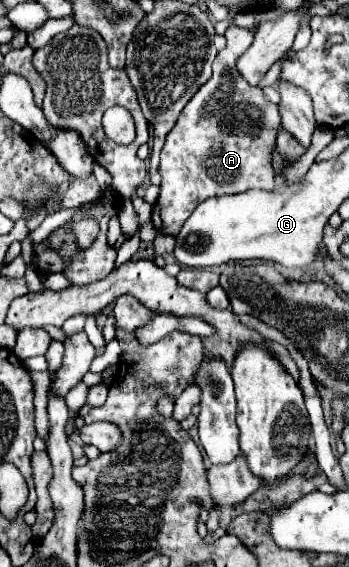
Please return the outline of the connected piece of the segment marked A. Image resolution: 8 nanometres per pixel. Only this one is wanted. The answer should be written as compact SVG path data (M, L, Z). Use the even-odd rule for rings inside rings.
M230 26L224 36L228 44L214 60L212 78L184 106L162 148L162 184L152 210L152 224L164 234L176 236L186 218L206 198L246 192L250 188L274 188L270 154L280 128L278 106L268 102L260 88L244 82L236 70L236 60L252 44L254 32Z

